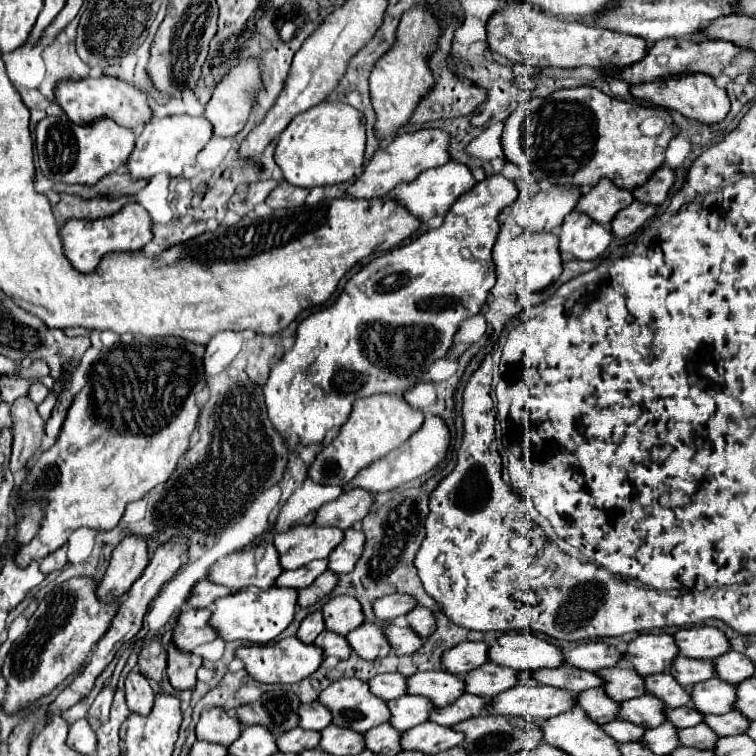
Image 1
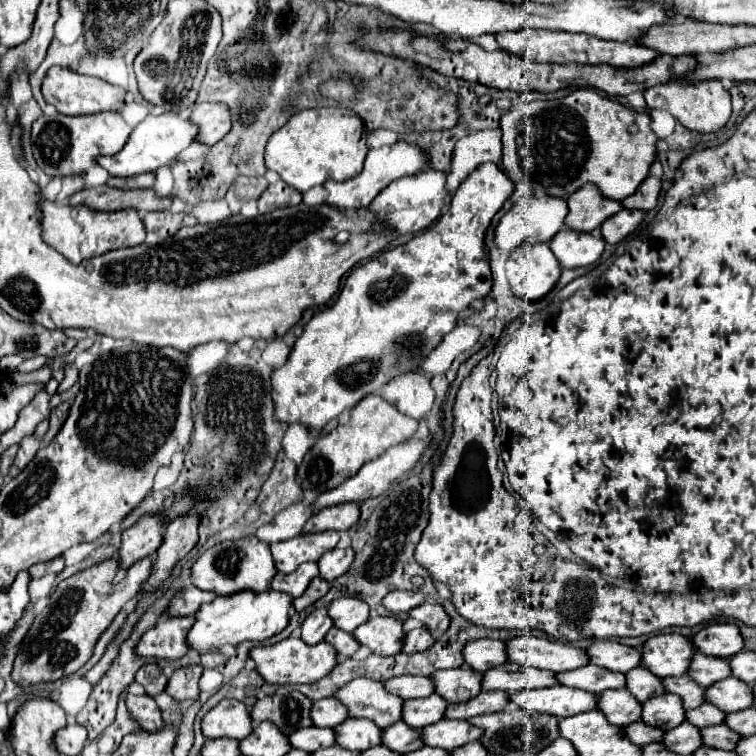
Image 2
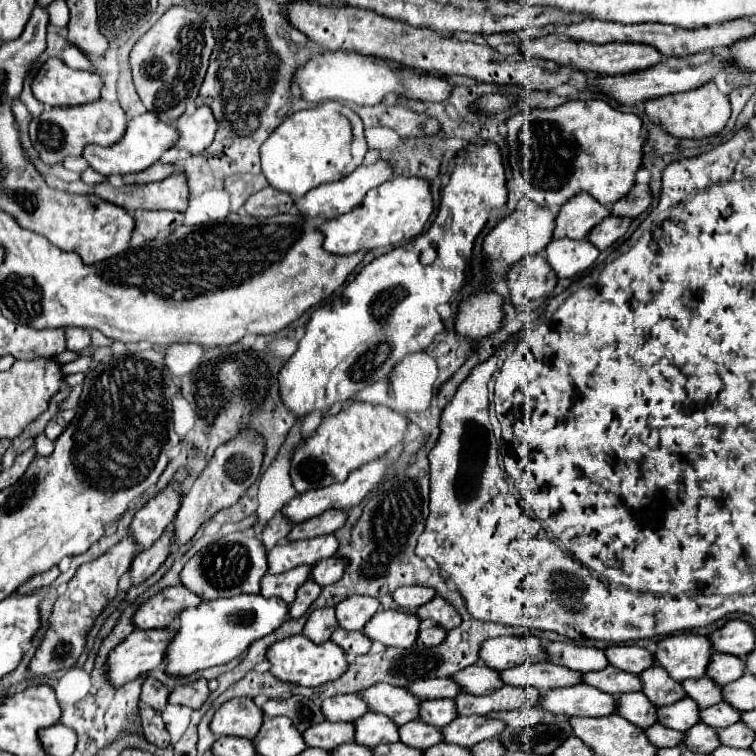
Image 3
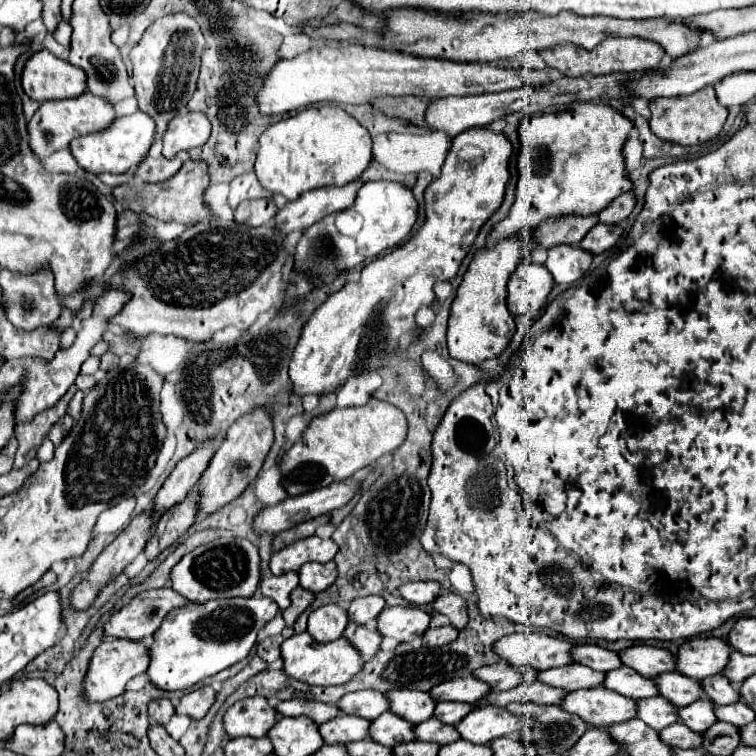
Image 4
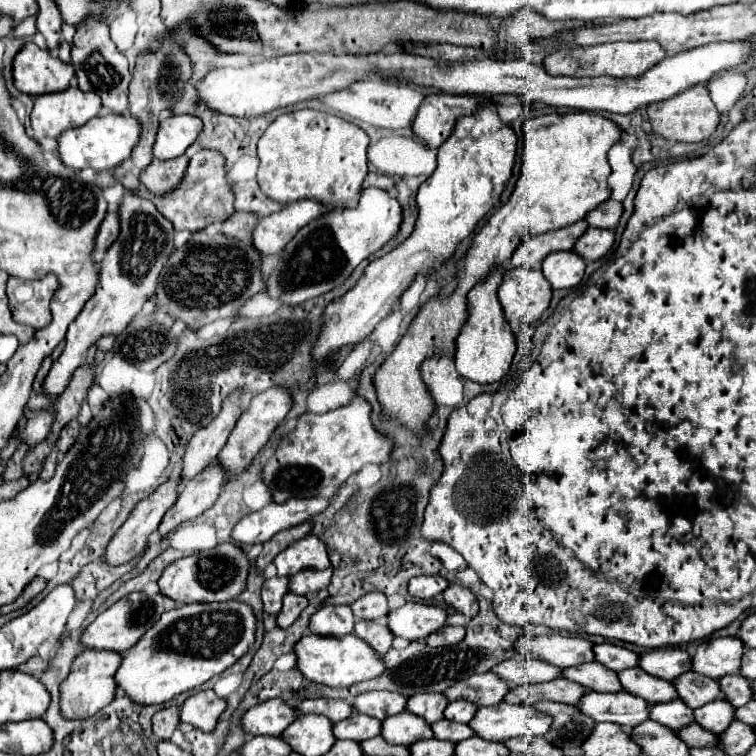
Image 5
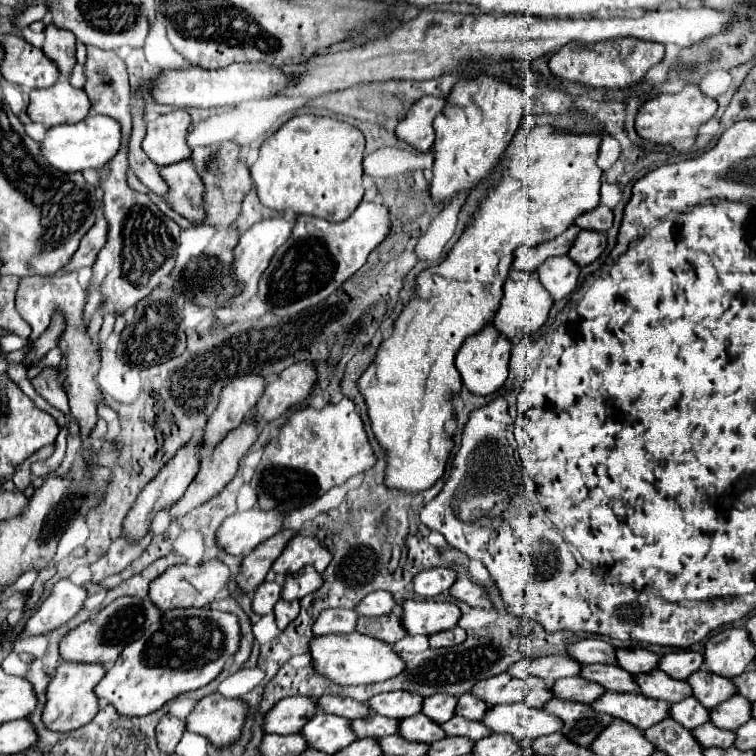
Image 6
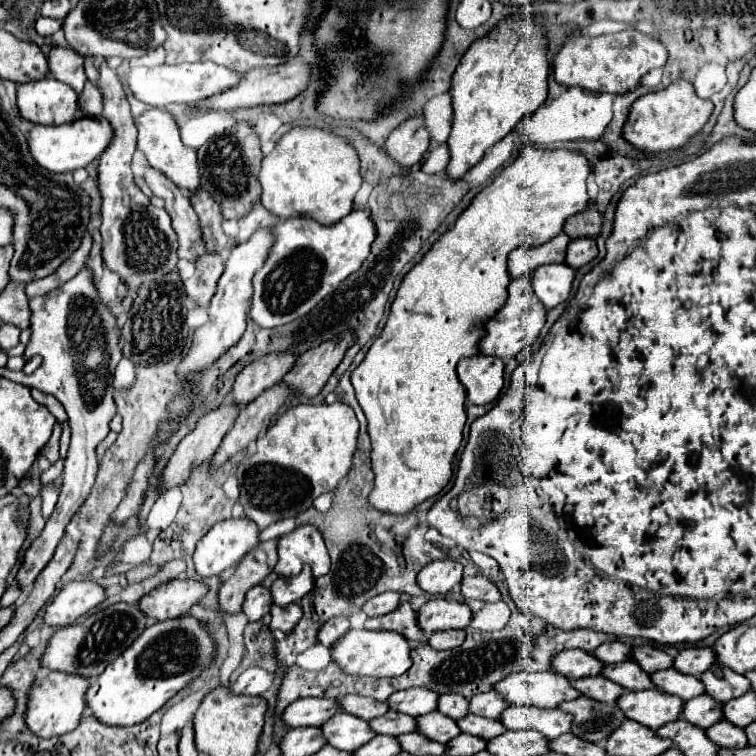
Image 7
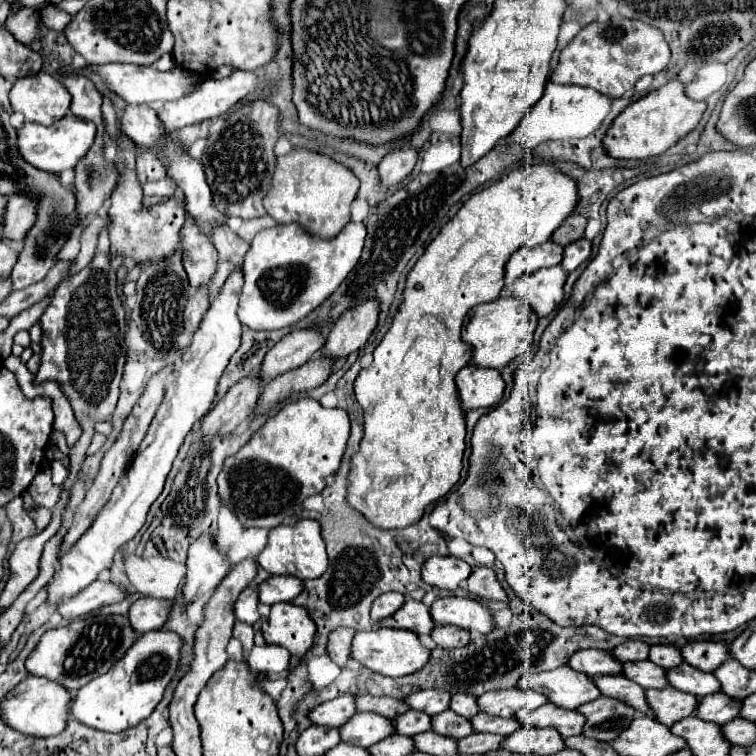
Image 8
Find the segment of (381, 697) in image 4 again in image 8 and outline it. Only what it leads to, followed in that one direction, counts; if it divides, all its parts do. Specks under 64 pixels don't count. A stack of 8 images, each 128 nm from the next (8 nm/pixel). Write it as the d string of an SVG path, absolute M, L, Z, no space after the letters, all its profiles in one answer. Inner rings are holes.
M422 690L422 692L410 694L406 698L406 704L412 710L420 710L430 716L436 716L450 708L450 700L452 700L452 694L446 690Z

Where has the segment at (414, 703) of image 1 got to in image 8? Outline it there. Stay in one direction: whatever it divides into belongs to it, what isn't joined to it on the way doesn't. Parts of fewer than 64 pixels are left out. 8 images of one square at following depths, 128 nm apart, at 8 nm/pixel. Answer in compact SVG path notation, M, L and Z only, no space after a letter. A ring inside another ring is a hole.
M506 688L506 690L494 690L490 694L482 694L478 698L478 706L486 714L502 716L502 718L514 718L518 710L522 708L540 708L548 702L548 698L540 692L528 692L516 688Z

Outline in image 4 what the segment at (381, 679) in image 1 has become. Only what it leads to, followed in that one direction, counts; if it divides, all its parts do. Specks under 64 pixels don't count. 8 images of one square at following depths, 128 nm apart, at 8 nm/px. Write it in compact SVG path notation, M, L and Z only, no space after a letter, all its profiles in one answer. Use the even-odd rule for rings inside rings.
M468 676L468 678L460 678L460 680L450 680L450 682L442 682L438 686L434 686L434 690L430 690L432 698L442 702L442 700L452 700L452 702L468 702L468 704L478 704L480 700L484 700L490 694L490 684Z

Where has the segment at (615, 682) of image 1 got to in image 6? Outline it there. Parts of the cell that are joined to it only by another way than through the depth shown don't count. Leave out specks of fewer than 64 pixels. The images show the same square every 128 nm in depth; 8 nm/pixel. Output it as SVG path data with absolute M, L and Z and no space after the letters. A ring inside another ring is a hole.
M698 670L688 678L694 698L698 698L706 708L714 708L736 694L736 686L730 678L712 674L710 670Z

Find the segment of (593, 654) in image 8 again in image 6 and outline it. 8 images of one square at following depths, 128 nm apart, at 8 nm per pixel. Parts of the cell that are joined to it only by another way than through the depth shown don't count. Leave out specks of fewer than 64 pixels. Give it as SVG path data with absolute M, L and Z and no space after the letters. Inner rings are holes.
M568 654L534 658L534 660L524 658L522 662L516 662L514 666L510 666L508 670L508 674L514 674L516 678L538 676L538 678L544 678L546 682L556 682L558 678L566 678L566 676L578 676L580 672L582 672L582 664L570 658Z

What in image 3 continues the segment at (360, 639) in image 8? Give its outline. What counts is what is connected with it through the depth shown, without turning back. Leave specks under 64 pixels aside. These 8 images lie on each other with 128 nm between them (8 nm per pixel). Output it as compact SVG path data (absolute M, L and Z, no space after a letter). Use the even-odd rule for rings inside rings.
M304 634L290 636L290 638L276 642L274 646L270 646L270 652L266 656L272 662L270 672L276 678L280 678L284 682L294 682L294 684L300 684L300 686L320 686L320 684L326 684L326 682L334 682L350 666L348 660L346 660L346 652L340 646L336 646L332 640L316 646Z

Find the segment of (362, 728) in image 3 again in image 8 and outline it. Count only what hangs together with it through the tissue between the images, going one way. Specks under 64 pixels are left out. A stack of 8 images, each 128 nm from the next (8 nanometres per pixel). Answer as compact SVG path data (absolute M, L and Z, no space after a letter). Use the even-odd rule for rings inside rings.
M446 710L446 712L434 716L434 732L442 734L442 736L450 736L450 738L466 738L466 736L452 736L452 734L468 734L470 736L474 732L474 728L468 718L462 718L456 712Z

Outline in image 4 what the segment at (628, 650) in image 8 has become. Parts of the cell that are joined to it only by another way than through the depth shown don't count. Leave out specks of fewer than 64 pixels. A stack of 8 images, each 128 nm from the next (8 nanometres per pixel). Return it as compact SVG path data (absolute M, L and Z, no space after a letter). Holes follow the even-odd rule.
M544 632L510 634L494 644L498 656L508 660L512 666L526 666L534 670L548 670L574 662L572 648L574 644L570 640Z

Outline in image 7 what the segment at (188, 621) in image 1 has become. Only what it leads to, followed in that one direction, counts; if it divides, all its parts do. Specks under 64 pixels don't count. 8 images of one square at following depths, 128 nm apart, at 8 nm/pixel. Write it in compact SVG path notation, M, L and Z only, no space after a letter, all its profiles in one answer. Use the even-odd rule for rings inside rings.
M50 672L42 678L36 678L30 692L28 692L28 704L26 704L26 726L42 738L52 738L52 736L62 736L72 732L78 722L80 716L86 708L86 700L84 694L88 690L88 680L86 678L78 678L72 674L58 674L58 672Z

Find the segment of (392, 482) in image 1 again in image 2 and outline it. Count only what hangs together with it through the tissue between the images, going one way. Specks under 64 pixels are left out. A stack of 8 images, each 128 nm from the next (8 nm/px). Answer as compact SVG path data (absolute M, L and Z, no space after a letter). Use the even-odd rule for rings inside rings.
M428 438L424 440L408 440L404 444L396 444L394 448L386 450L380 458L376 460L370 460L362 466L362 470L358 470L358 474L354 474L352 478L348 478L346 482L342 482L340 486L332 488L332 490L326 490L322 494L316 496L316 502L314 502L314 512L322 510L322 508L328 508L328 506L336 506L336 504L344 504L344 502L362 502L362 500L368 500L368 498L374 498L374 496L380 496L382 492L388 490L388 486L400 478L402 474L406 474L408 470L414 468L414 464L418 462L418 458L422 456L424 448L428 446Z

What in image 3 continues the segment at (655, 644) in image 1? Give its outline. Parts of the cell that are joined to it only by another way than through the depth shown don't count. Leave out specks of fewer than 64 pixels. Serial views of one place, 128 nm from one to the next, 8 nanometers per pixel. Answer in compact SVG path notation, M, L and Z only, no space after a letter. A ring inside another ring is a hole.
M676 634L658 642L654 658L678 682L702 678L712 658L710 638L698 634Z

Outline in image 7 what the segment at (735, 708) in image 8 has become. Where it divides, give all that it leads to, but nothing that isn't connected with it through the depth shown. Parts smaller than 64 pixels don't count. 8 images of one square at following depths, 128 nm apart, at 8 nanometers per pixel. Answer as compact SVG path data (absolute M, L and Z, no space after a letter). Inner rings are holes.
M702 694L702 696L696 696L694 700L688 700L682 708L682 716L688 722L692 722L694 726L700 726L704 730L724 718L722 704L714 698L710 698L708 694Z

